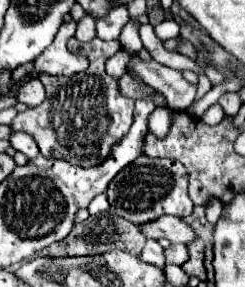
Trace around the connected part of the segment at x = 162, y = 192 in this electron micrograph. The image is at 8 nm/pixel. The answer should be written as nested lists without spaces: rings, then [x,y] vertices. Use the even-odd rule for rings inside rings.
[[[145,154],[115,176],[107,188],[107,198],[111,208],[135,226],[149,224],[151,220],[157,220],[165,214],[185,218],[193,212],[193,202],[187,194],[187,170],[183,164],[167,158],[149,158]]]

